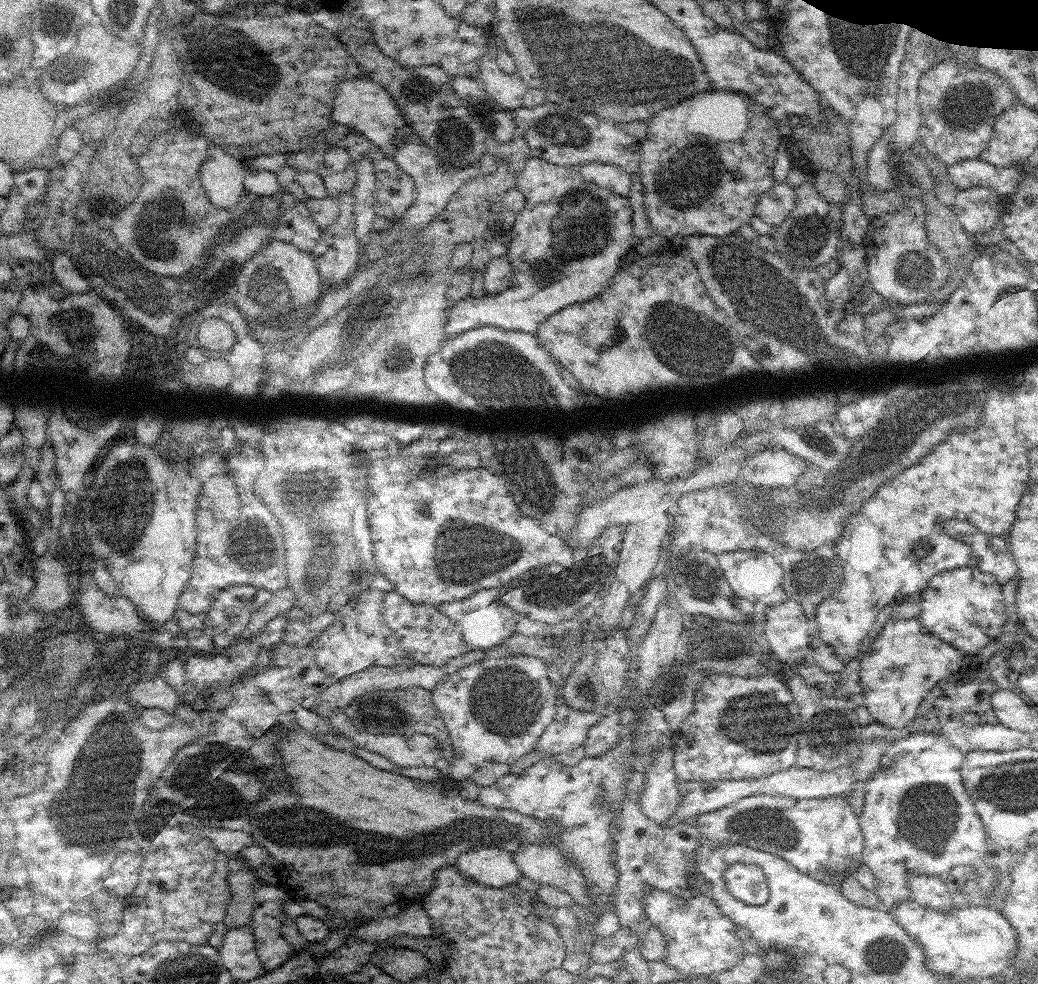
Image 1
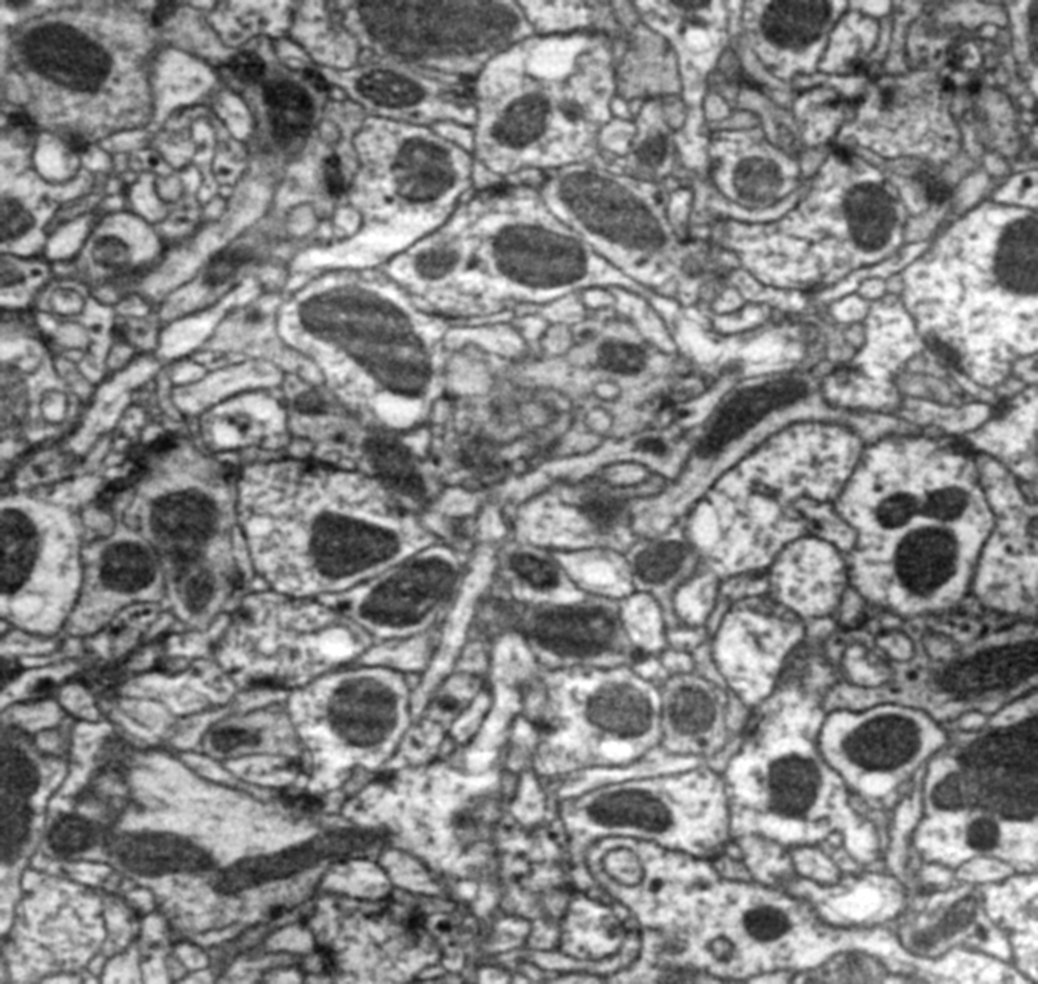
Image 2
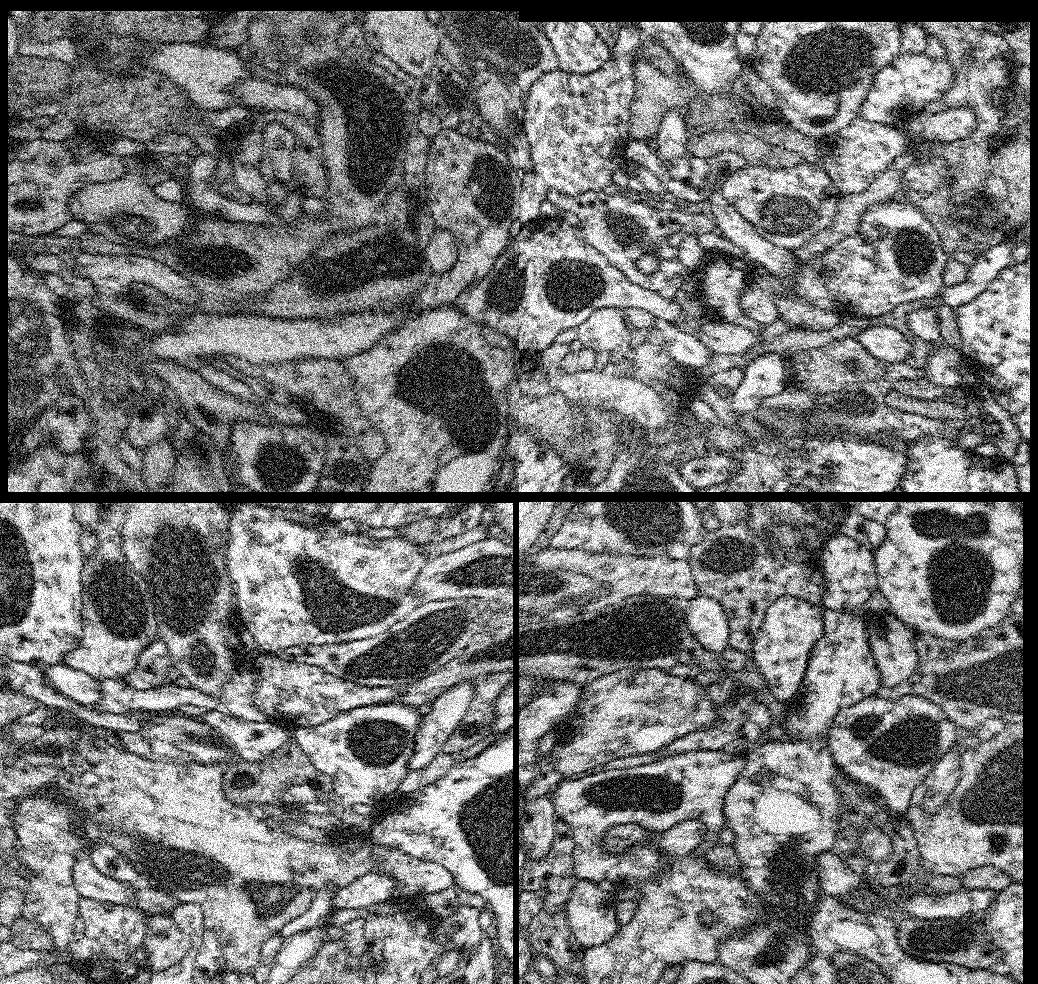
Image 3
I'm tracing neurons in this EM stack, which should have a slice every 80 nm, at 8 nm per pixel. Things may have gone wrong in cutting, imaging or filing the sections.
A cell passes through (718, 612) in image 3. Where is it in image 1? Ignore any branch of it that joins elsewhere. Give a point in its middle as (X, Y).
(787, 627)

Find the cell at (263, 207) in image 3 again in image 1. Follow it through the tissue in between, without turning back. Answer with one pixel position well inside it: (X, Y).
(296, 227)

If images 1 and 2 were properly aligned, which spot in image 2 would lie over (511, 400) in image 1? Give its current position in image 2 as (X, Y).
(369, 337)

